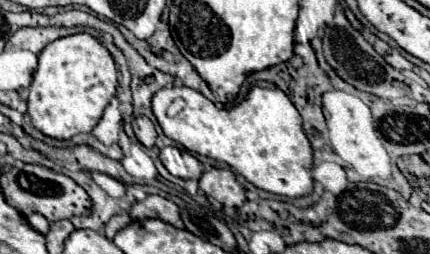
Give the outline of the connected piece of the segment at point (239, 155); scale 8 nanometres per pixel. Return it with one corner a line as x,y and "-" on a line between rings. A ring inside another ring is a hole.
184,85
182,87
170,87
170,89
164,87
154,95
152,111
154,111
162,131
166,133
166,137
176,141
178,145
182,145
190,153
198,153
198,155
228,163
234,173
242,175
246,181
250,181
258,189
264,189
264,191
274,193
274,195
290,197
290,199
304,197
304,195
312,193
312,187
314,187
314,179
312,179
312,159
314,159
312,157
312,145
310,145
310,141
306,139
306,135
302,131
300,113
292,105
292,101
286,97
286,93
280,91
278,87
258,87
256,85
256,87
250,89
250,95
240,105
236,105
232,109
218,109
202,93
198,93
198,91
190,89
190,87
184,87
-
176,99
184,99
186,105
176,117
168,117
166,109

